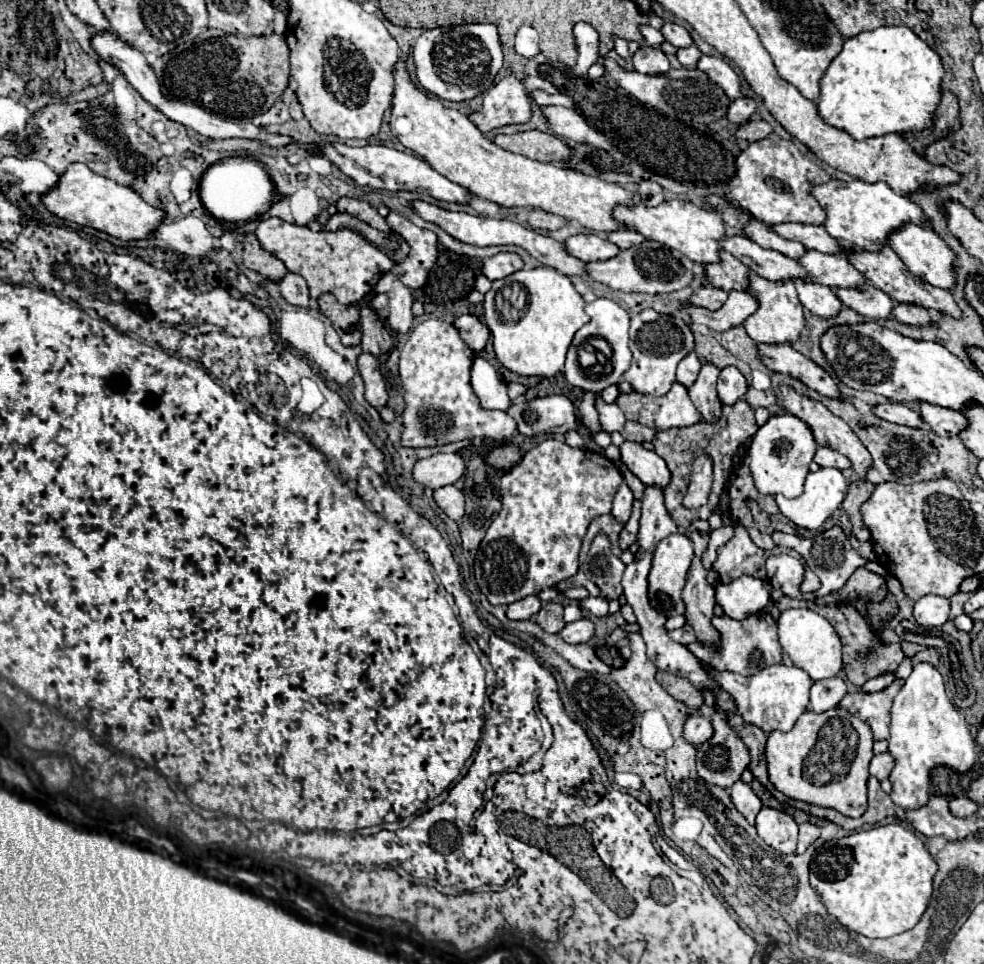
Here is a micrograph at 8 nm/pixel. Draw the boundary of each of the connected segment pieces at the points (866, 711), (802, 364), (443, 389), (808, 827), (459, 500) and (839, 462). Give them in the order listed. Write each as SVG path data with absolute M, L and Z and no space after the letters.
M894 680L888 688L868 694L864 690L860 692L852 692L846 694L840 702L840 706L848 712L852 712L854 716L862 718L864 722L870 724L872 732L874 732L874 740L886 740L890 736L888 726L890 726L890 708L892 708L892 700L898 694L898 690L902 688L904 680Z
M758 344L758 352L766 368L798 378L802 384L820 392L822 396L846 400L838 388L838 380L834 380L822 366L814 364L814 360L808 356L802 356L790 344Z
M424 320L418 324L400 354L400 378L406 410L402 446L440 446L464 438L482 436L502 442L510 438L518 426L504 410L486 410L470 388L470 366L474 352L462 342L454 324L442 320Z
M810 822L800 824L800 836L798 836L798 850L796 852L802 854L818 836L820 836L820 826L810 824Z
M442 486L434 490L436 504L456 522L464 516L464 494L456 486Z
M818 446L816 454L814 454L814 462L818 466L834 466L838 470L850 468L850 460L846 456L842 456L838 450L834 448L826 448L826 446Z

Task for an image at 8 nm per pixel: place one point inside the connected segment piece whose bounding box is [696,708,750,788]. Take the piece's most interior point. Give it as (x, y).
(723, 758)

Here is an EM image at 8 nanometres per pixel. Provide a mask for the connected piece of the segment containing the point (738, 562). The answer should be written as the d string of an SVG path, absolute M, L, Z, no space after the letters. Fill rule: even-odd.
M738 524L734 538L718 548L718 560L714 562L714 570L720 576L720 582L732 582L744 574L758 576L766 580L766 558L768 552L760 550L748 536L746 528Z

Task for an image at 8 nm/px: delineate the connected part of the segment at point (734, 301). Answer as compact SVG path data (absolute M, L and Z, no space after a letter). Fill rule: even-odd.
M732 290L724 306L718 308L716 312L692 304L686 306L686 312L692 316L694 324L704 324L710 330L718 330L718 332L740 326L756 310L758 310L758 300L754 300L750 292L738 292L738 290Z

